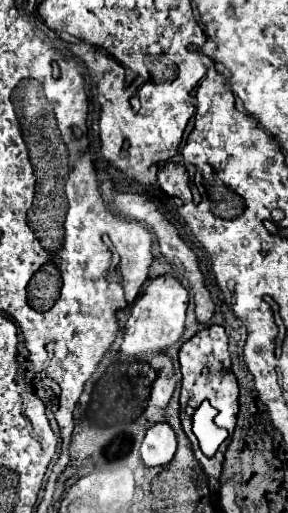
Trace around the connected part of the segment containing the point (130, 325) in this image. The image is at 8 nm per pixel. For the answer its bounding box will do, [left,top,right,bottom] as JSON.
[122,275,188,355]

